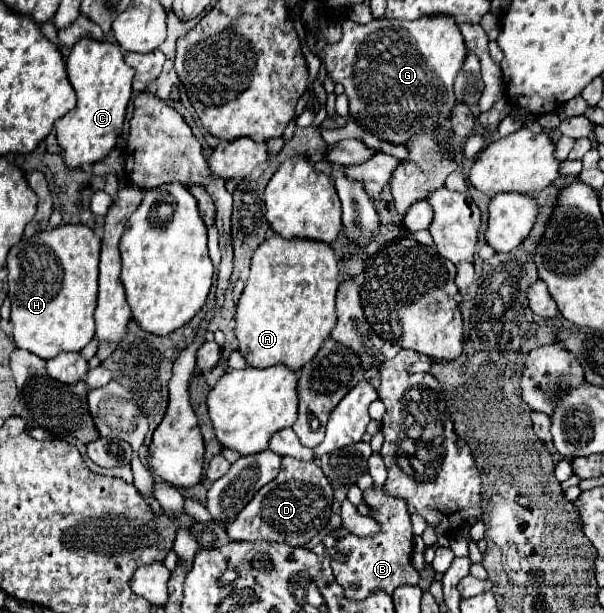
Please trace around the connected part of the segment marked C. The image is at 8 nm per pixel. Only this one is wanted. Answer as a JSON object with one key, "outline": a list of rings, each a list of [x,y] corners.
{"outline":[[[81,39],[73,45],[67,59],[67,77],[77,93],[77,105],[55,123],[55,133],[65,165],[69,169],[81,169],[83,165],[103,161],[115,147],[131,99],[133,69],[123,61],[117,43]]]}

